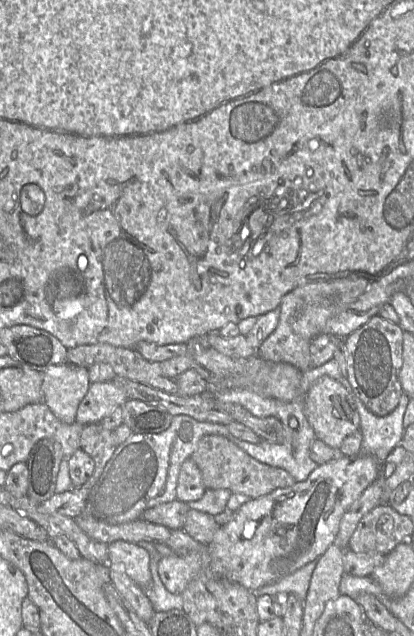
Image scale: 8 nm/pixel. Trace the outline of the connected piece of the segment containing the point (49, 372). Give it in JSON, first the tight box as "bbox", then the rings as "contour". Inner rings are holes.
{"bbox":[43,362,90,424],"contour":[[[69,362],[51,365],[43,372],[43,402],[60,421],[71,424],[90,384],[86,367]]]}

